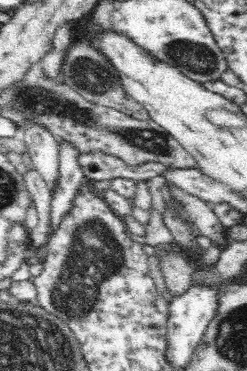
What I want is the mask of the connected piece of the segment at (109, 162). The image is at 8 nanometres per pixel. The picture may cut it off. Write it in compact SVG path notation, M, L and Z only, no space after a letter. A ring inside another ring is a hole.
M92 150L80 154L80 167L86 179L91 181L110 181L117 177L123 177L137 182L161 175L166 165L156 162L130 164L124 162L122 158L102 150Z

